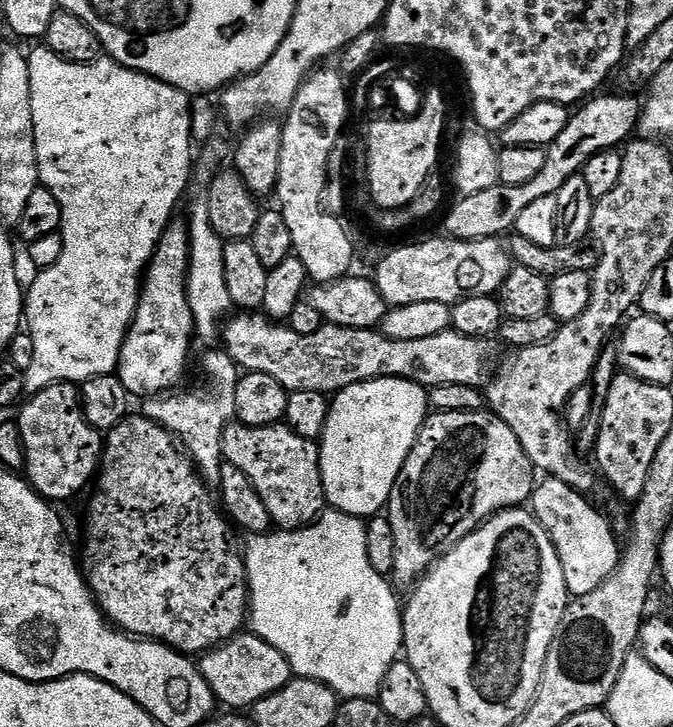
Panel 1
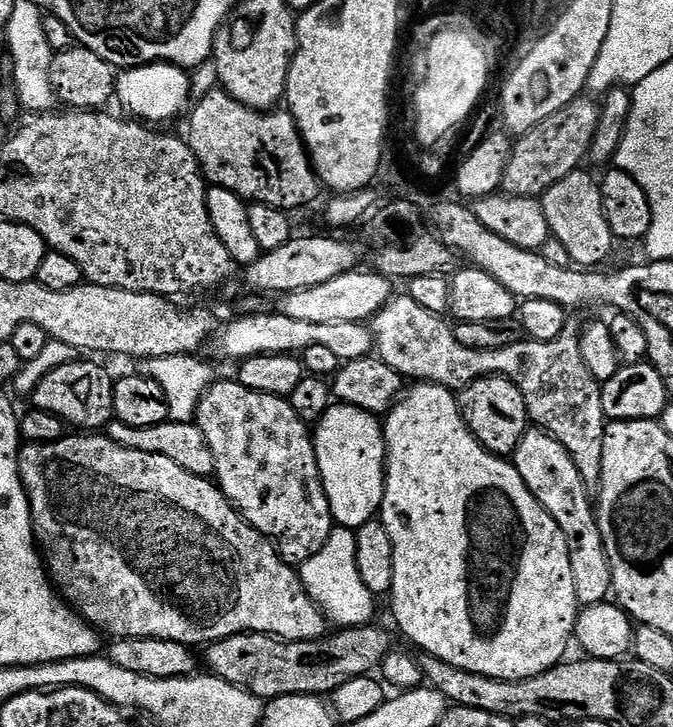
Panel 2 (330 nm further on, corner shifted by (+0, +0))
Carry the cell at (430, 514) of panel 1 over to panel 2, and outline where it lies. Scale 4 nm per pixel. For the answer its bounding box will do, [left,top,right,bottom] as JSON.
[458,376,530,458]

